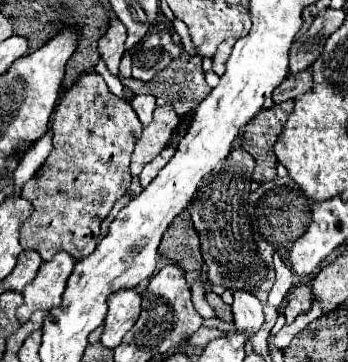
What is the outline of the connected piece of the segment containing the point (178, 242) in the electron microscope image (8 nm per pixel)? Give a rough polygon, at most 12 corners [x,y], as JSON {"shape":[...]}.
{"shape":[[188,210],[168,226],[158,252],[186,272],[202,268]]}

